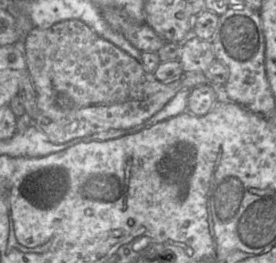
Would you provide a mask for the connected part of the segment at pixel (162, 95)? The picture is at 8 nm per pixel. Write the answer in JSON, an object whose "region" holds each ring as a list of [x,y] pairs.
{"region":[[[77,19],[61,21],[47,29],[34,27],[23,41],[23,51],[36,92],[33,123],[54,144],[108,130],[138,126],[160,111],[179,91],[210,84],[203,72],[183,72],[172,81],[159,81],[153,73],[146,72],[138,60]]]}

